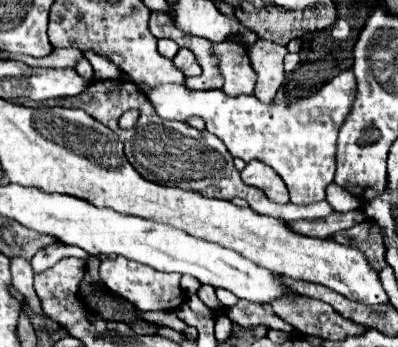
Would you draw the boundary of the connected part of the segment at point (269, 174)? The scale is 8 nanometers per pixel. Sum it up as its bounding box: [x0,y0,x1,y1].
[240,160,290,204]

